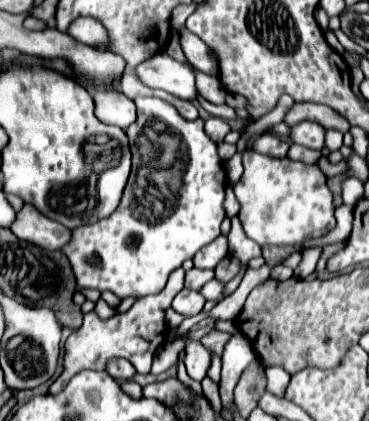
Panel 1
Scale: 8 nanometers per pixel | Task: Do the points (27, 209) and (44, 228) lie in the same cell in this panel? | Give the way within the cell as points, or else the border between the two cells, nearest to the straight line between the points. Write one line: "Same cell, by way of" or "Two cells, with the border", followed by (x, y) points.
Same cell, by way of (33, 219)

